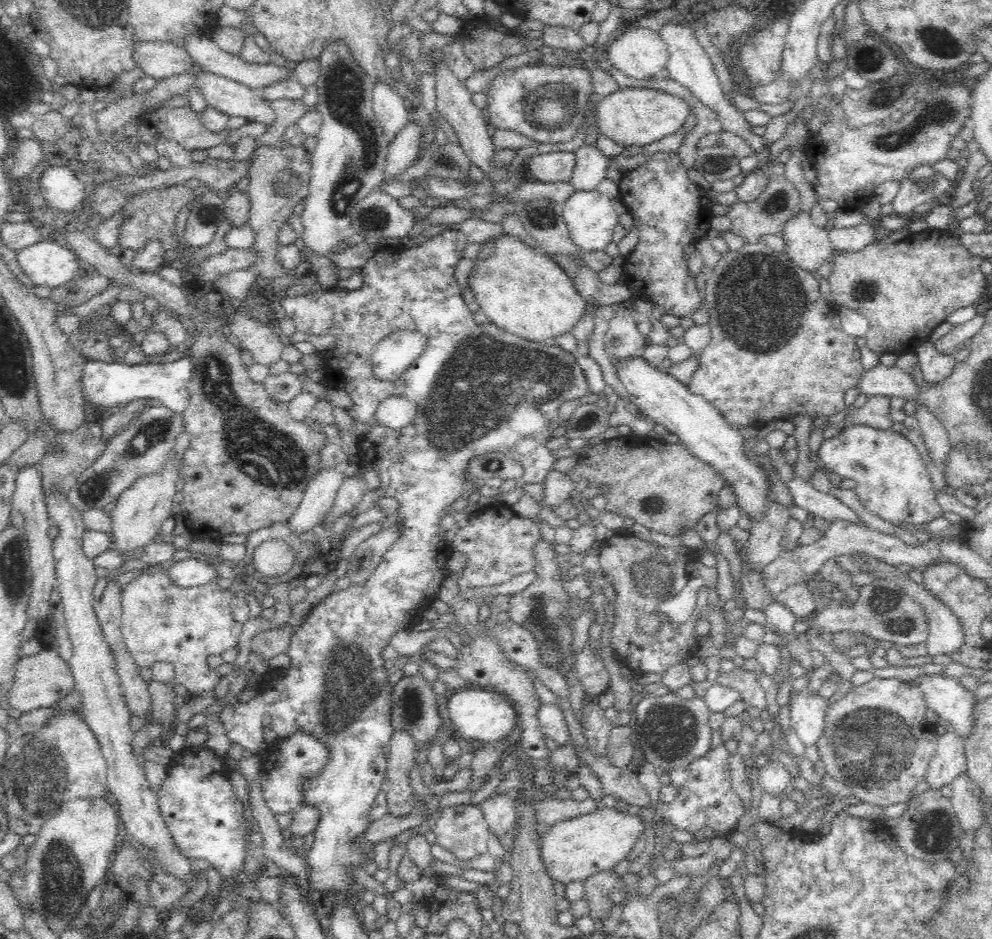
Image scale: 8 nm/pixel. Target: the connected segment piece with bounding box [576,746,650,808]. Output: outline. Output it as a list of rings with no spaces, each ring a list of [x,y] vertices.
[[[578,748],[576,756],[580,762],[586,762],[590,770],[598,776],[604,796],[614,796],[626,806],[640,806],[640,808],[650,808],[650,796],[644,790],[644,786],[638,780],[636,766],[634,768],[614,768],[608,758],[594,756],[590,748]]]

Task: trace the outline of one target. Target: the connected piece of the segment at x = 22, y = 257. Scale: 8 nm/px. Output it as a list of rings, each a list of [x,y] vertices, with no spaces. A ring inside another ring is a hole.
[[[42,240],[16,254],[20,270],[32,280],[32,284],[46,286],[50,290],[60,288],[84,272],[74,252],[56,240]]]

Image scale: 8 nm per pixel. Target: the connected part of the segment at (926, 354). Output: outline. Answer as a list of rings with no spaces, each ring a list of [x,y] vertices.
[[[924,342],[918,346],[916,350],[918,358],[920,358],[920,370],[922,370],[922,376],[924,376],[924,382],[926,384],[940,384],[942,380],[946,380],[952,370],[956,368],[956,360],[954,356],[948,356],[948,354],[940,354],[936,352],[934,344],[930,342]]]

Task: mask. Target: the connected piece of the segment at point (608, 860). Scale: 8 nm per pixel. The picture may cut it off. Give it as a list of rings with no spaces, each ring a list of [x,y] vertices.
[[[598,806],[592,814],[556,824],[544,838],[540,838],[542,864],[554,882],[562,882],[564,886],[586,882],[596,872],[614,870],[614,866],[632,852],[646,828],[648,826],[638,816]]]

